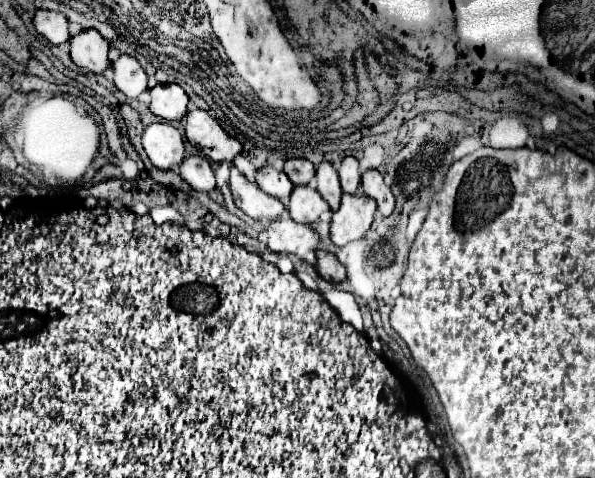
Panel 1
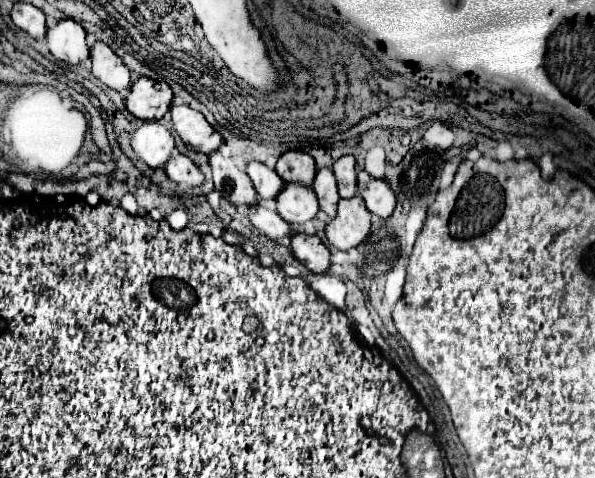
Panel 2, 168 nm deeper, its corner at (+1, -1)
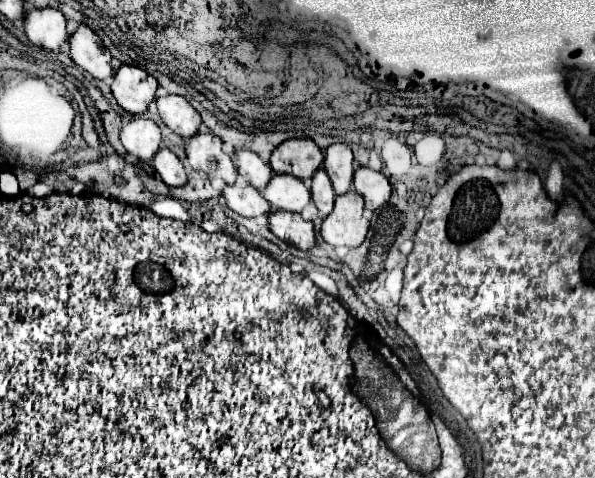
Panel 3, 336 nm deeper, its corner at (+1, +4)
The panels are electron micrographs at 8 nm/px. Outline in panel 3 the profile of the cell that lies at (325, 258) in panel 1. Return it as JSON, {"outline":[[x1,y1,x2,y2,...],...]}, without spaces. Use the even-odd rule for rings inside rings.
{"outline":[[270,212,268,214,268,228,284,242,300,248,310,250,314,242,314,226,306,222,300,214,294,212]]}

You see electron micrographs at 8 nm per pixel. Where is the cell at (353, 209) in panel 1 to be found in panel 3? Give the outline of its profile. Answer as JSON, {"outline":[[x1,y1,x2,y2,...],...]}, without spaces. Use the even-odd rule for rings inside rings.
{"outline":[[350,190,342,196,336,196,334,210,322,222,320,234,330,246,348,246,358,248,368,232,368,220,362,214,364,202,356,190]]}

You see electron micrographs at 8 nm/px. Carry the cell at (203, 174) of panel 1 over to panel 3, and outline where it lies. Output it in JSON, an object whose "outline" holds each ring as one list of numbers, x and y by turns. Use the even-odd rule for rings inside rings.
{"outline":[[160,148,158,154,154,154,152,158,152,166,154,170,162,176,162,182,168,186,184,186,188,176,184,172,182,162,176,158,176,154,168,148]]}

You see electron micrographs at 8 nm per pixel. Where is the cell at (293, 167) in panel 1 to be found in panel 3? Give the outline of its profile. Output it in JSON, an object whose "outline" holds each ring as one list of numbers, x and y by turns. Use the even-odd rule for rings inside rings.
{"outline":[[310,138,284,140,270,156,270,166,278,174,292,174,300,180,312,178,324,156]]}

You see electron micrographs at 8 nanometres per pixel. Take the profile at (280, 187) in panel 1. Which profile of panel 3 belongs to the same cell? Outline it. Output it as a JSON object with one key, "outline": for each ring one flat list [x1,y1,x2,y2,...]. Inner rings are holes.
{"outline":[[252,150,236,152,236,170,254,188,264,188,268,184,268,180,272,178,270,166,266,162,262,162,260,156,254,154]]}

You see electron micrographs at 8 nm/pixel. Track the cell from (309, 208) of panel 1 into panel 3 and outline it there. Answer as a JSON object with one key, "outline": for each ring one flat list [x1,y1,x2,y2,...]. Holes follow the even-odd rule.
{"outline":[[272,174,270,182,260,190,260,194,270,202,272,210,288,212,302,212,302,208,312,200,304,182,290,174]]}

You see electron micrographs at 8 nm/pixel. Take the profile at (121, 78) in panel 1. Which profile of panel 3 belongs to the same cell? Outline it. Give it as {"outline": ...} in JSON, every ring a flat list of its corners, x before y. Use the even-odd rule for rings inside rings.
{"outline":[[78,24,78,30,68,38,70,58,90,72,96,80,110,80,114,70,110,68,110,52,102,46,102,40,86,26]]}

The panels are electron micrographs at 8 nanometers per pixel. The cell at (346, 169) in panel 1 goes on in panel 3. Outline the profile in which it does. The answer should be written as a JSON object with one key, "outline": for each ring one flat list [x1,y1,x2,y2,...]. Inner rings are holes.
{"outline":[[336,142,326,148,324,156,324,170,332,182,336,194,346,194,352,186,352,150,344,142]]}

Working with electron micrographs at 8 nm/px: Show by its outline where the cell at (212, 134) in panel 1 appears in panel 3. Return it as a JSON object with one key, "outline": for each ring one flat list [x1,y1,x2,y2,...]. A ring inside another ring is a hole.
{"outline":[[162,96,154,100,158,106,158,114,162,118,162,122,176,132,182,138,190,138,194,136,194,132,198,132,198,126,202,124,200,114,188,104,186,98,182,96]]}

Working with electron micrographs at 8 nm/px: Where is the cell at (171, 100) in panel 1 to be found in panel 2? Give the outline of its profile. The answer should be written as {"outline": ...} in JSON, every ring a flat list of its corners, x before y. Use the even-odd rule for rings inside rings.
{"outline":[[140,77,126,97,128,111,144,121,158,121,170,109,174,99,172,89,164,81,154,81,148,77]]}

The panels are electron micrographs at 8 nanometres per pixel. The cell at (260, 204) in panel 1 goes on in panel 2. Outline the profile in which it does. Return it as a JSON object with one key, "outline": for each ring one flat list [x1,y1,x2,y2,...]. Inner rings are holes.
{"outline":[[220,151,210,155,210,165,214,173,214,187,216,191,232,205,246,205,256,203,256,191,250,183,250,177,240,171,230,157,222,157]]}

